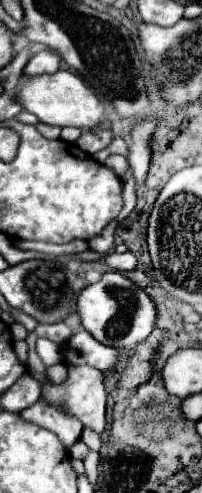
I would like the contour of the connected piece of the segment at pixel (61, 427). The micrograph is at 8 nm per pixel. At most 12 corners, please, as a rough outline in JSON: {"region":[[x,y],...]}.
{"region":[[41,399],[21,417],[55,433],[67,451],[83,425]]}

